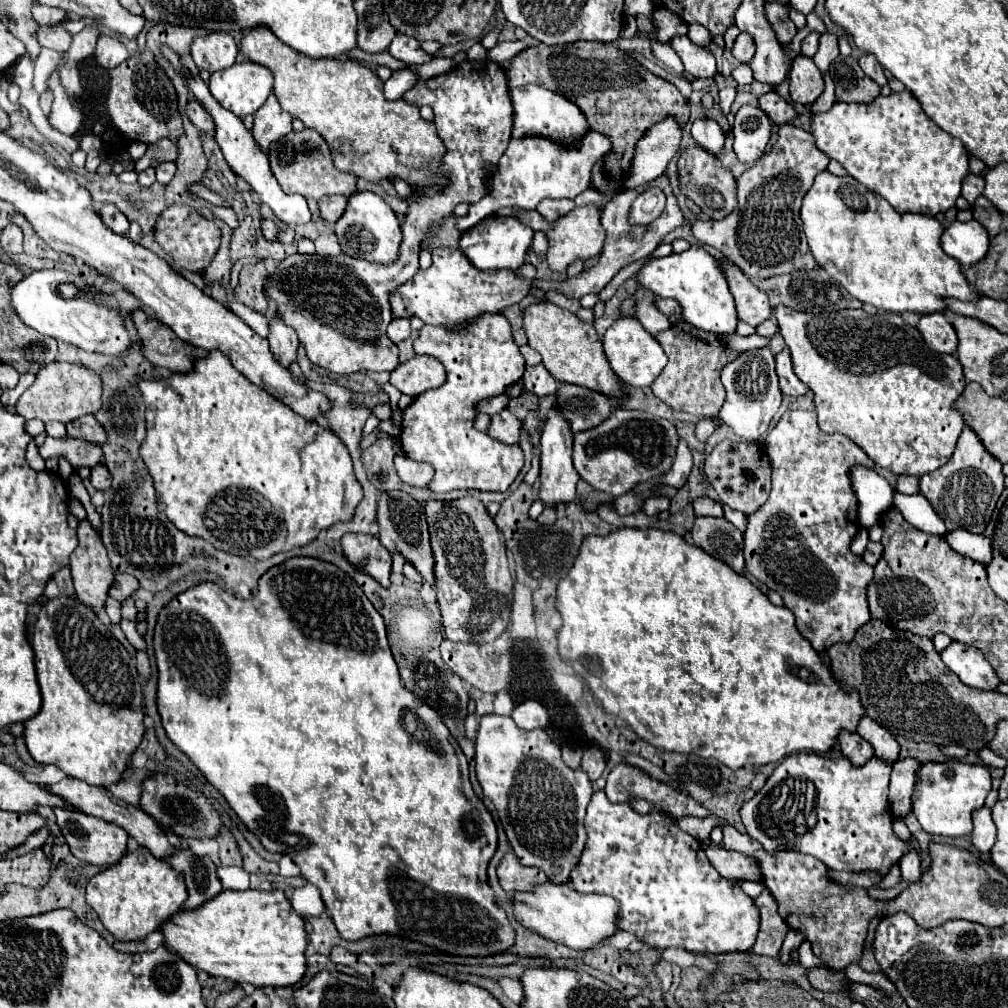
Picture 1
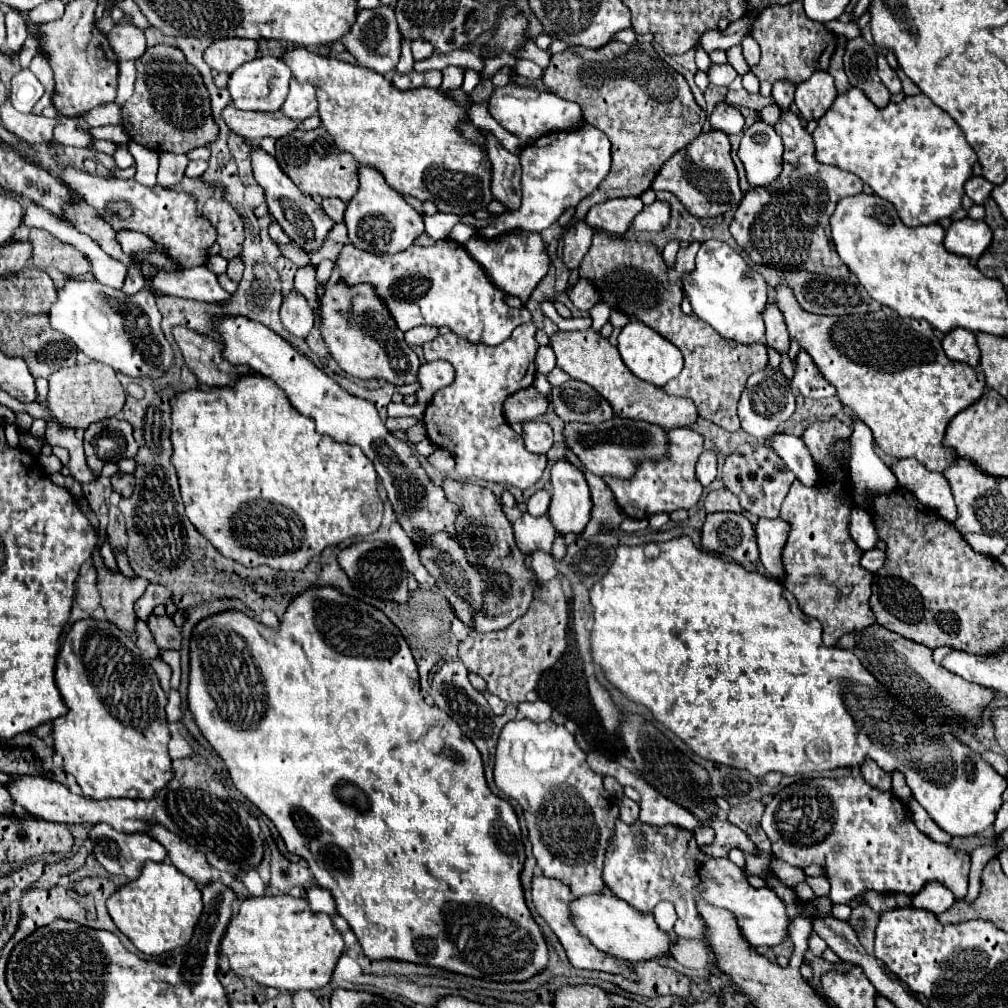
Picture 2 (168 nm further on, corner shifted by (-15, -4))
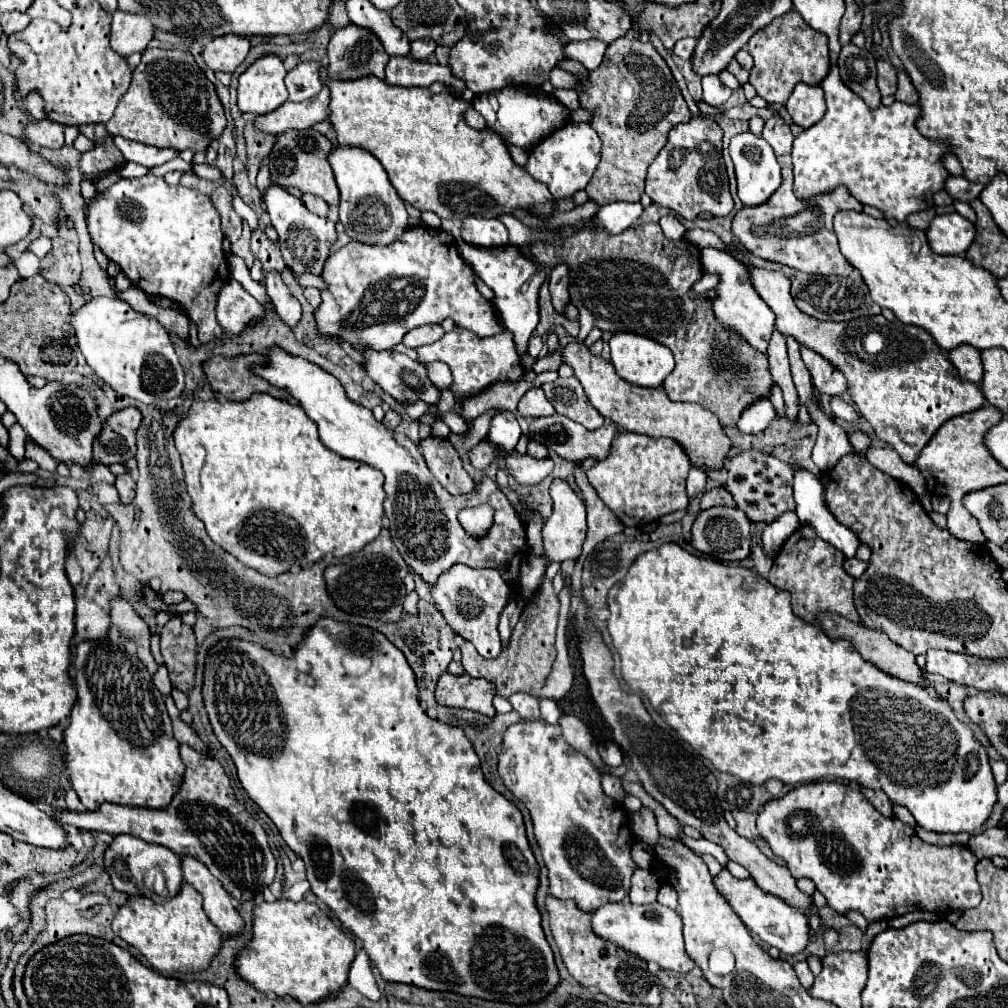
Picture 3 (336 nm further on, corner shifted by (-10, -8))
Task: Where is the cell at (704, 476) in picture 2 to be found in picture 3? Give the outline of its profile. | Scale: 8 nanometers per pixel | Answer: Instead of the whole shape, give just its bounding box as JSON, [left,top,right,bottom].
[686,466,706,500]

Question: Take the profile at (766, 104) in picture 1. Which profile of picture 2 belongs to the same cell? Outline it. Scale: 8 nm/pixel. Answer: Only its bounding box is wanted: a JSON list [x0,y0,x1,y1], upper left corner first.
[761,104,779,124]

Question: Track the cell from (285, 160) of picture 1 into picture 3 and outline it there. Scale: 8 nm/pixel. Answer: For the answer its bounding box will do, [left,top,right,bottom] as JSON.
[268,128,340,206]

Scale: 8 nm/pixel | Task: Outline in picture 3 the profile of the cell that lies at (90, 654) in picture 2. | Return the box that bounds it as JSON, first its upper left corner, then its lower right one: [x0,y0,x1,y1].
[64,640,186,812]

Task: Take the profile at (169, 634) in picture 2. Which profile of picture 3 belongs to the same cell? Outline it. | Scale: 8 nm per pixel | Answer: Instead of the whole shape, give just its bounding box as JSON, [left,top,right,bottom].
[160,616,196,694]

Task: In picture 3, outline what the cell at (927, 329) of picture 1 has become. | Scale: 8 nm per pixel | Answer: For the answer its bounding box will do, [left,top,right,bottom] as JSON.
[948,344,984,382]

